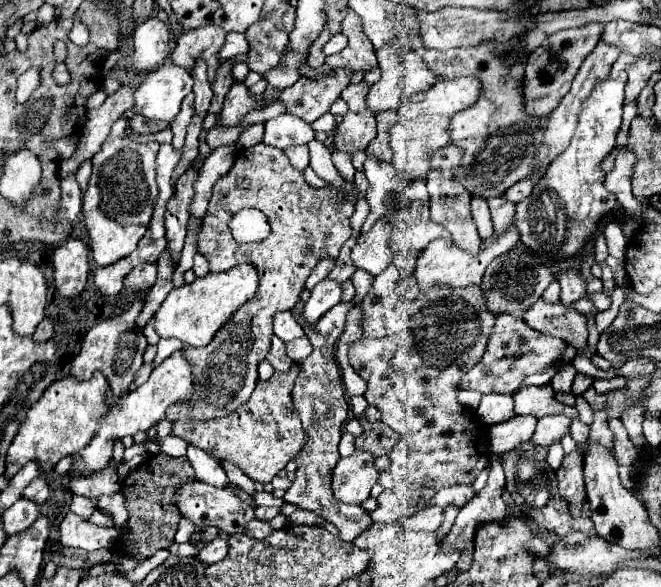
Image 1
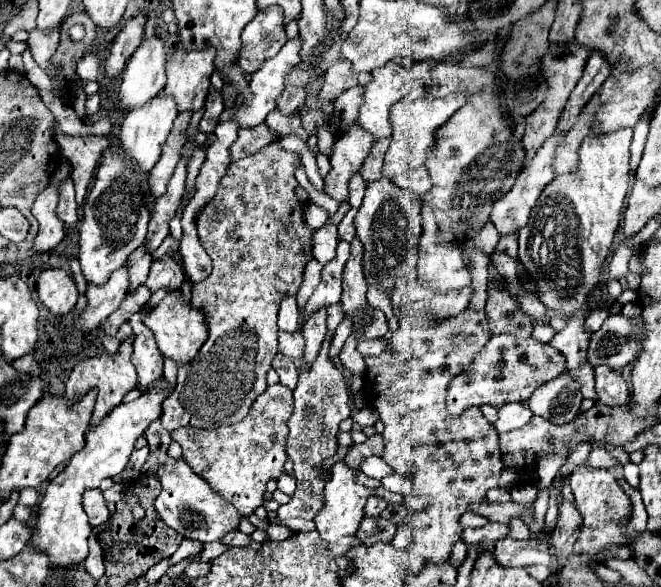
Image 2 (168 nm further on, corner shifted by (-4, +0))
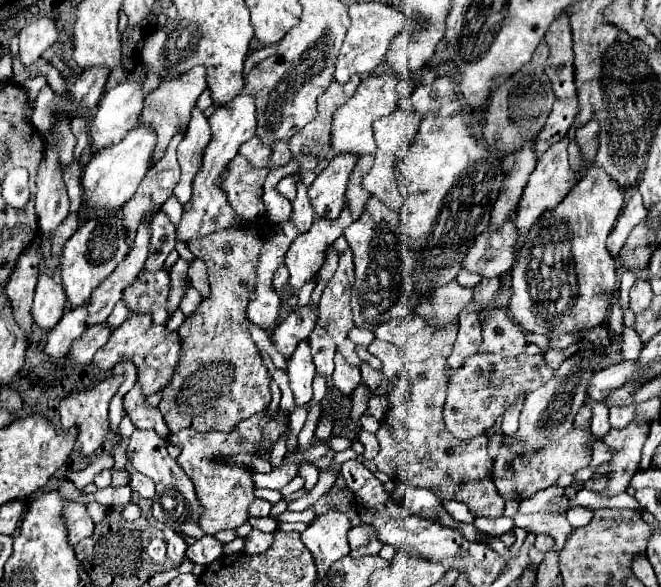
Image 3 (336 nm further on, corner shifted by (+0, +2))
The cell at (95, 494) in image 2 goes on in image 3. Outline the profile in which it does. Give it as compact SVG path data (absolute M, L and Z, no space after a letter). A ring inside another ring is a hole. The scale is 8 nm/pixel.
M68 501L64 507L64 515L66 515L66 527L68 527L68 539L72 545L76 545L78 541L86 539L92 535L94 531L94 521L86 511L84 503L78 501Z

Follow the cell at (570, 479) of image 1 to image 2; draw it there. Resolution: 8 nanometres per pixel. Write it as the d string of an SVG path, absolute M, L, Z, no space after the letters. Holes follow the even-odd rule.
M564 501L558 513L558 525L550 537L550 543L554 547L554 553L558 557L558 571L564 567L566 559L572 555L572 547L580 535L580 513Z

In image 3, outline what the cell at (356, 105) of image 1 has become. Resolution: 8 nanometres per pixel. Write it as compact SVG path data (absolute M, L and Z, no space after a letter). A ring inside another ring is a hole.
M340 153L340 157L334 157L330 161L330 165L310 185L308 195L316 209L316 215L326 217L326 219L338 217L338 213L344 207L346 181L348 181L356 161L358 161L358 157L352 157L352 153Z

